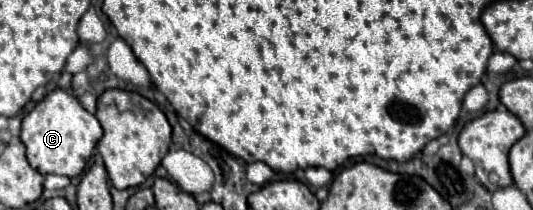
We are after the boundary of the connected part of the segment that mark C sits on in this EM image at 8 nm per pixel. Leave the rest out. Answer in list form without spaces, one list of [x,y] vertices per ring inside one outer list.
[[[56,88],[44,100],[40,100],[30,114],[26,114],[22,120],[20,138],[26,146],[30,166],[40,174],[60,174],[74,178],[86,168],[88,160],[92,158],[94,148],[102,138],[102,126],[94,114],[84,110],[76,96],[62,88]]]

